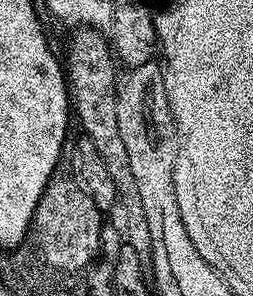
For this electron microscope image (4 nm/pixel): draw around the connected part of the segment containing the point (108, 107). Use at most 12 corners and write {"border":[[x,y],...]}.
{"border":[[82,28],[63,57],[80,132],[125,205],[137,201],[119,135],[115,56]]}

